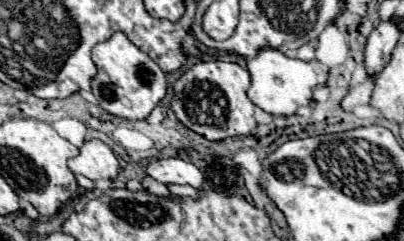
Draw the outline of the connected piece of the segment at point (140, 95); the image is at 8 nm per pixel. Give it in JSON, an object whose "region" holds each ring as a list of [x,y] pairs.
{"region":[[[123,32],[113,34],[107,42],[93,48],[93,62],[99,72],[93,78],[93,94],[103,110],[125,120],[143,120],[151,110],[163,100],[167,92],[167,82],[163,70],[141,52]]]}

